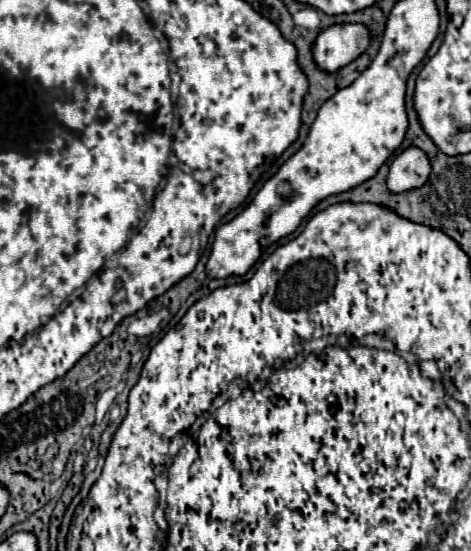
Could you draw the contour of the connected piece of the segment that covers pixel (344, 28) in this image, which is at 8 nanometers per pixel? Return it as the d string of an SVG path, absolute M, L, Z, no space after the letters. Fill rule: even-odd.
M331 25L317 35L317 41L313 45L315 61L325 71L337 71L339 67L357 59L369 47L369 39L371 33L365 25Z

